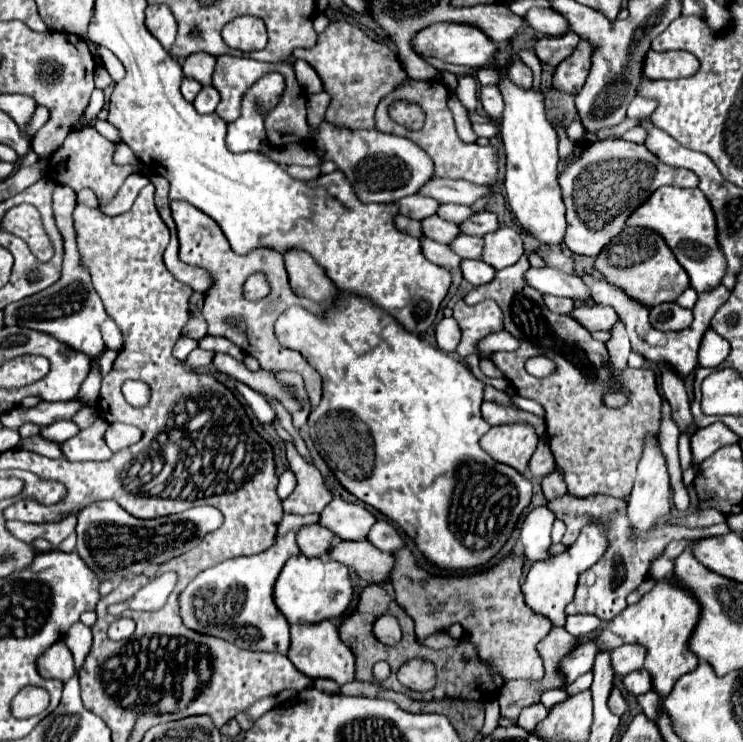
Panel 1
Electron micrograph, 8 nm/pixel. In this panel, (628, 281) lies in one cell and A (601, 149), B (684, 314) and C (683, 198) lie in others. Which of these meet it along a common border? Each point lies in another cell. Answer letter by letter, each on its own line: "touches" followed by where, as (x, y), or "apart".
A: touches (610, 241)
B: touches (663, 302)
C: touches (668, 246)

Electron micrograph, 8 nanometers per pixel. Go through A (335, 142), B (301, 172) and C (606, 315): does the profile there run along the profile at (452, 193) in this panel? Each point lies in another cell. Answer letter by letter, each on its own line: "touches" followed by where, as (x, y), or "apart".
A: touches (426, 183)
B: apart
C: apart

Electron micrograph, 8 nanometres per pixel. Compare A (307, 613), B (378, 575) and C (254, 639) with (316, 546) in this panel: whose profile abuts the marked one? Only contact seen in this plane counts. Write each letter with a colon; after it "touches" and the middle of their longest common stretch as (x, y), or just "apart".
A: touches (312, 557)
B: touches (331, 548)
C: touches (298, 531)

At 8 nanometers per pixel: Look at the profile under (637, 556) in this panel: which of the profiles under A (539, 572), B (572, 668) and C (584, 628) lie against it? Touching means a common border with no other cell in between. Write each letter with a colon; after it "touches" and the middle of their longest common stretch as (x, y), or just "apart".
A: touches (593, 564)
B: touches (616, 615)
C: touches (588, 613)

